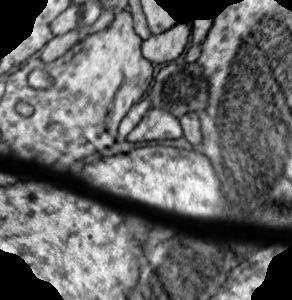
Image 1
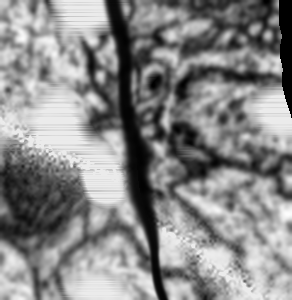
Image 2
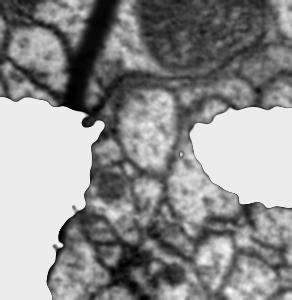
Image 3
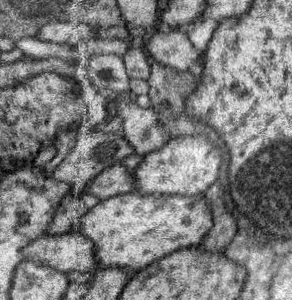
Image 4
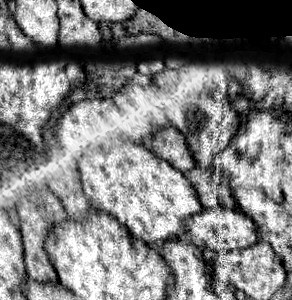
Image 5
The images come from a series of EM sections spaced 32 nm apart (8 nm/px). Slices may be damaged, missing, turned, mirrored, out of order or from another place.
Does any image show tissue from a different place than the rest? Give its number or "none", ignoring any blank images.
1

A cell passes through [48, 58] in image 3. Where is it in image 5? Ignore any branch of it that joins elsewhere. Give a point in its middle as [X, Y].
[38, 16]

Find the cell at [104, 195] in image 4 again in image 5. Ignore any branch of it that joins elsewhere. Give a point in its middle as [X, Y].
[169, 145]

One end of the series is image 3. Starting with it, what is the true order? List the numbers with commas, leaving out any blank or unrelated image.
3, 4, 2, 5

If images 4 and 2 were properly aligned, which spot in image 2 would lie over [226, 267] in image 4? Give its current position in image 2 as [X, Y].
[78, 261]

